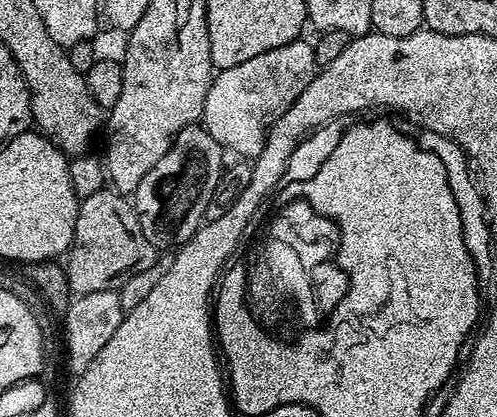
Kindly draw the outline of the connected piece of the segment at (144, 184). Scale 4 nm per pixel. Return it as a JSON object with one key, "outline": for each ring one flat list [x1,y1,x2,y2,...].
{"outline":[[186,126,174,138,168,152,160,156,160,164,140,180,132,195,132,205,140,227,154,246,177,248,198,231,206,216,208,200,212,200,212,192,224,169,222,157,222,147,212,140,205,126]]}

